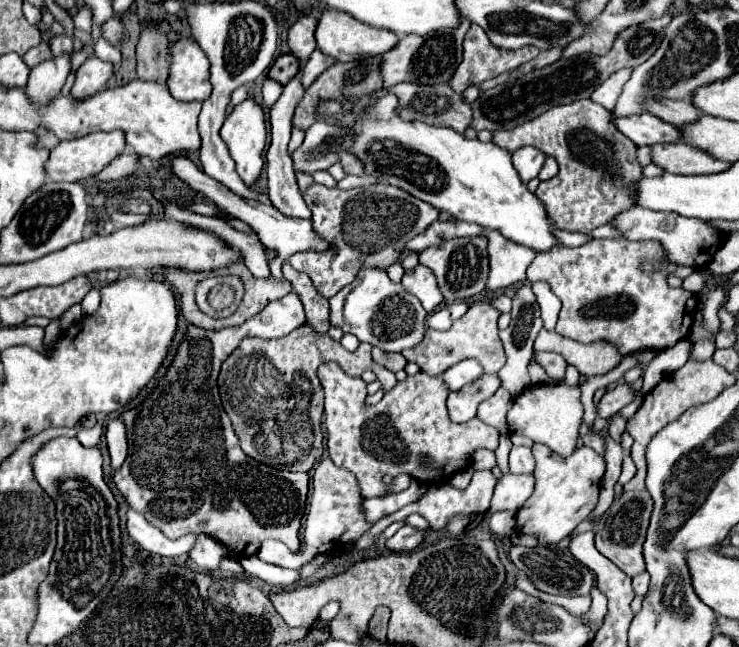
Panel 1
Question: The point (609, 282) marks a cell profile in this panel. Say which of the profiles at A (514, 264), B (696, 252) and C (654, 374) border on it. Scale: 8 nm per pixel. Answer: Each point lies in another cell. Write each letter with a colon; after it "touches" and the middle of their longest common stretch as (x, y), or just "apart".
A: touches (528, 266)
B: touches (648, 240)
C: touches (674, 344)

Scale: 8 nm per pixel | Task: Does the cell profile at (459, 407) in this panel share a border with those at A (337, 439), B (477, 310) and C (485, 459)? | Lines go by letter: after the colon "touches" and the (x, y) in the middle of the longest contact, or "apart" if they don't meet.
A: touches (450, 416)
B: touches (490, 373)
C: apart

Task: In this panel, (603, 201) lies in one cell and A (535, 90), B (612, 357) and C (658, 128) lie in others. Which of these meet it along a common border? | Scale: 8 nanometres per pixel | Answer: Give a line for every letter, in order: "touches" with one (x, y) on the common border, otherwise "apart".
A: touches (542, 114)
B: apart
C: touches (622, 132)

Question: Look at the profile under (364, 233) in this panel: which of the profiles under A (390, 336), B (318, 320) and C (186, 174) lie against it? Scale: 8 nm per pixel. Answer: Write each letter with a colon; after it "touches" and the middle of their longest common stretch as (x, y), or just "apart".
A: touches (356, 276)
B: touches (309, 278)
C: touches (313, 250)

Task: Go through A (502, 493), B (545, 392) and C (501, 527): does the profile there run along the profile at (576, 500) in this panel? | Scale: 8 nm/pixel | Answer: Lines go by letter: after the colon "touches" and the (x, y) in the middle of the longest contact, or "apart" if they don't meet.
A: touches (531, 493)
B: touches (554, 451)
C: touches (516, 521)

